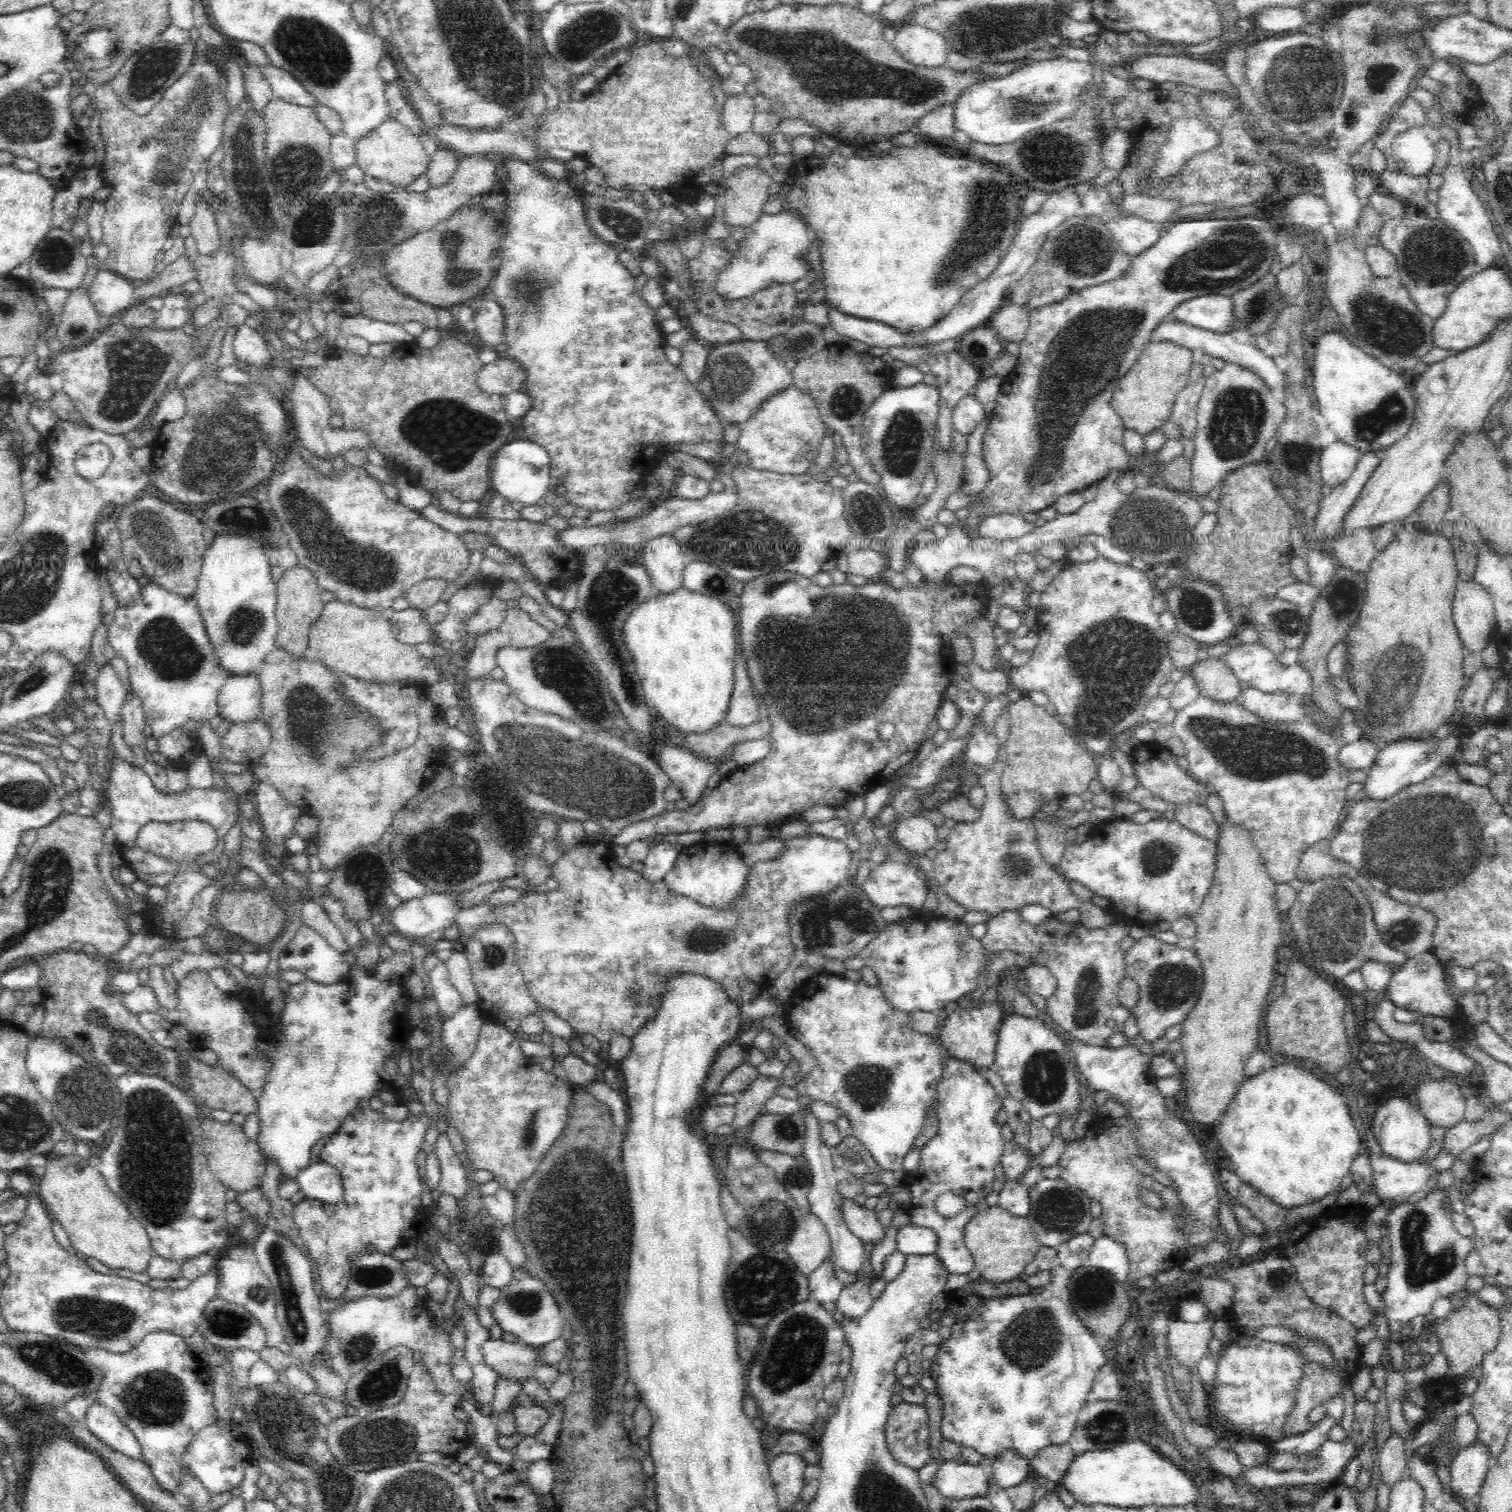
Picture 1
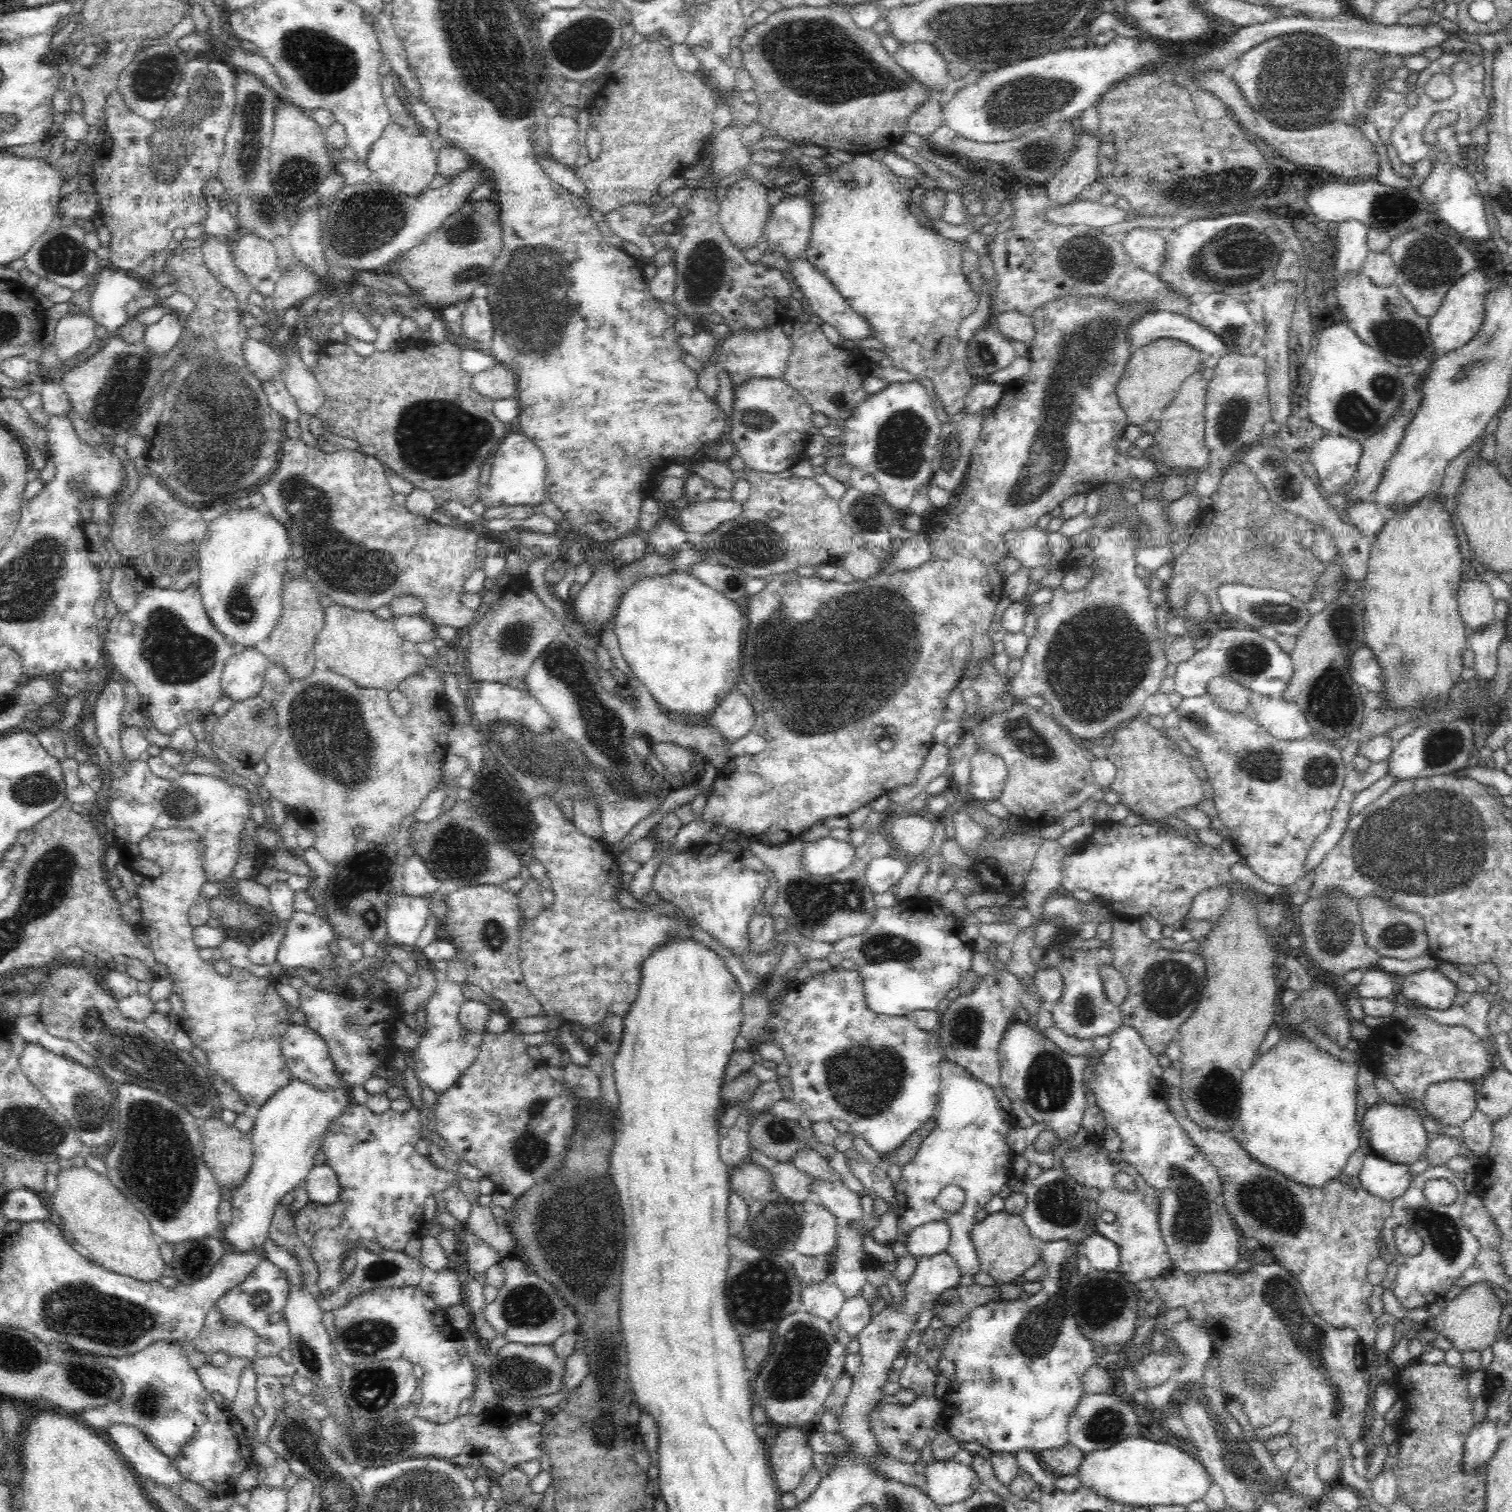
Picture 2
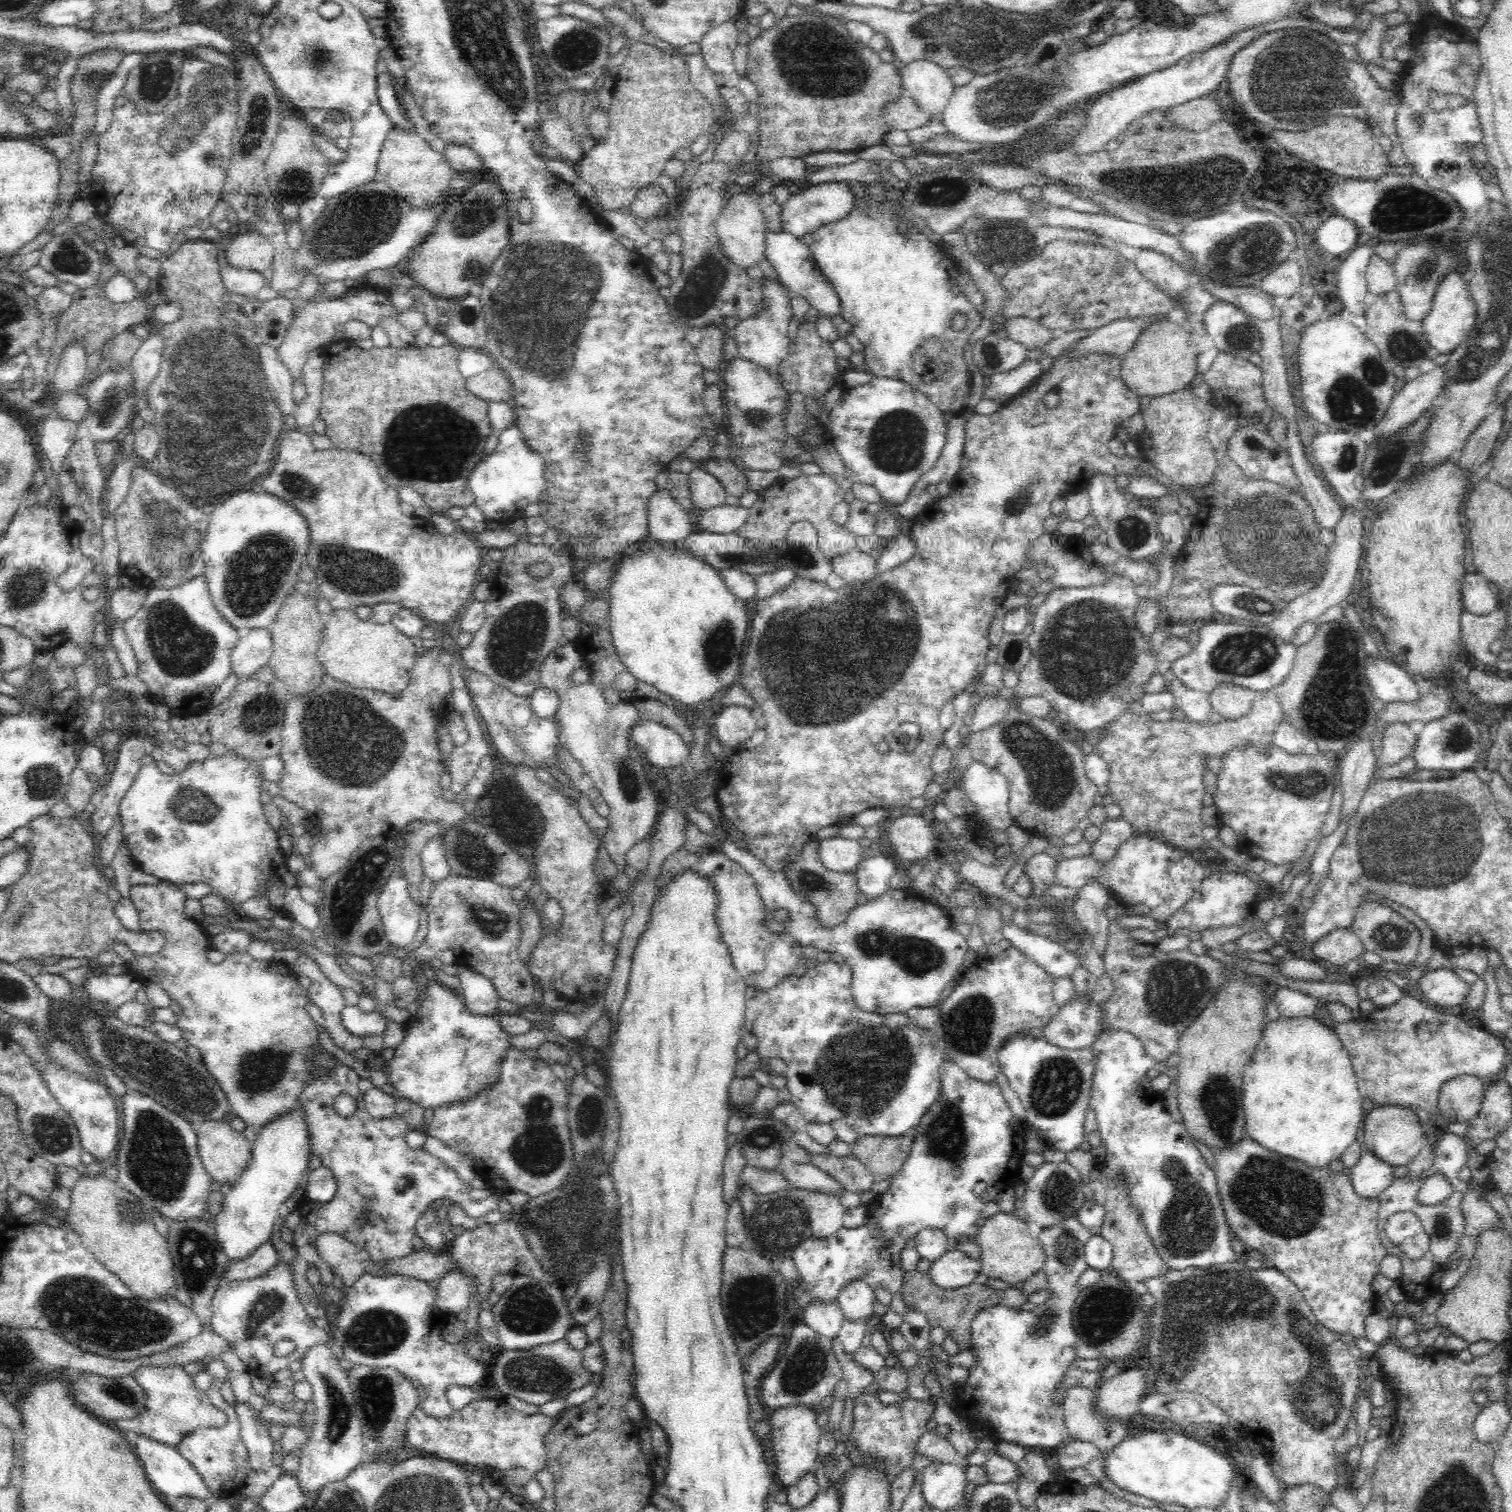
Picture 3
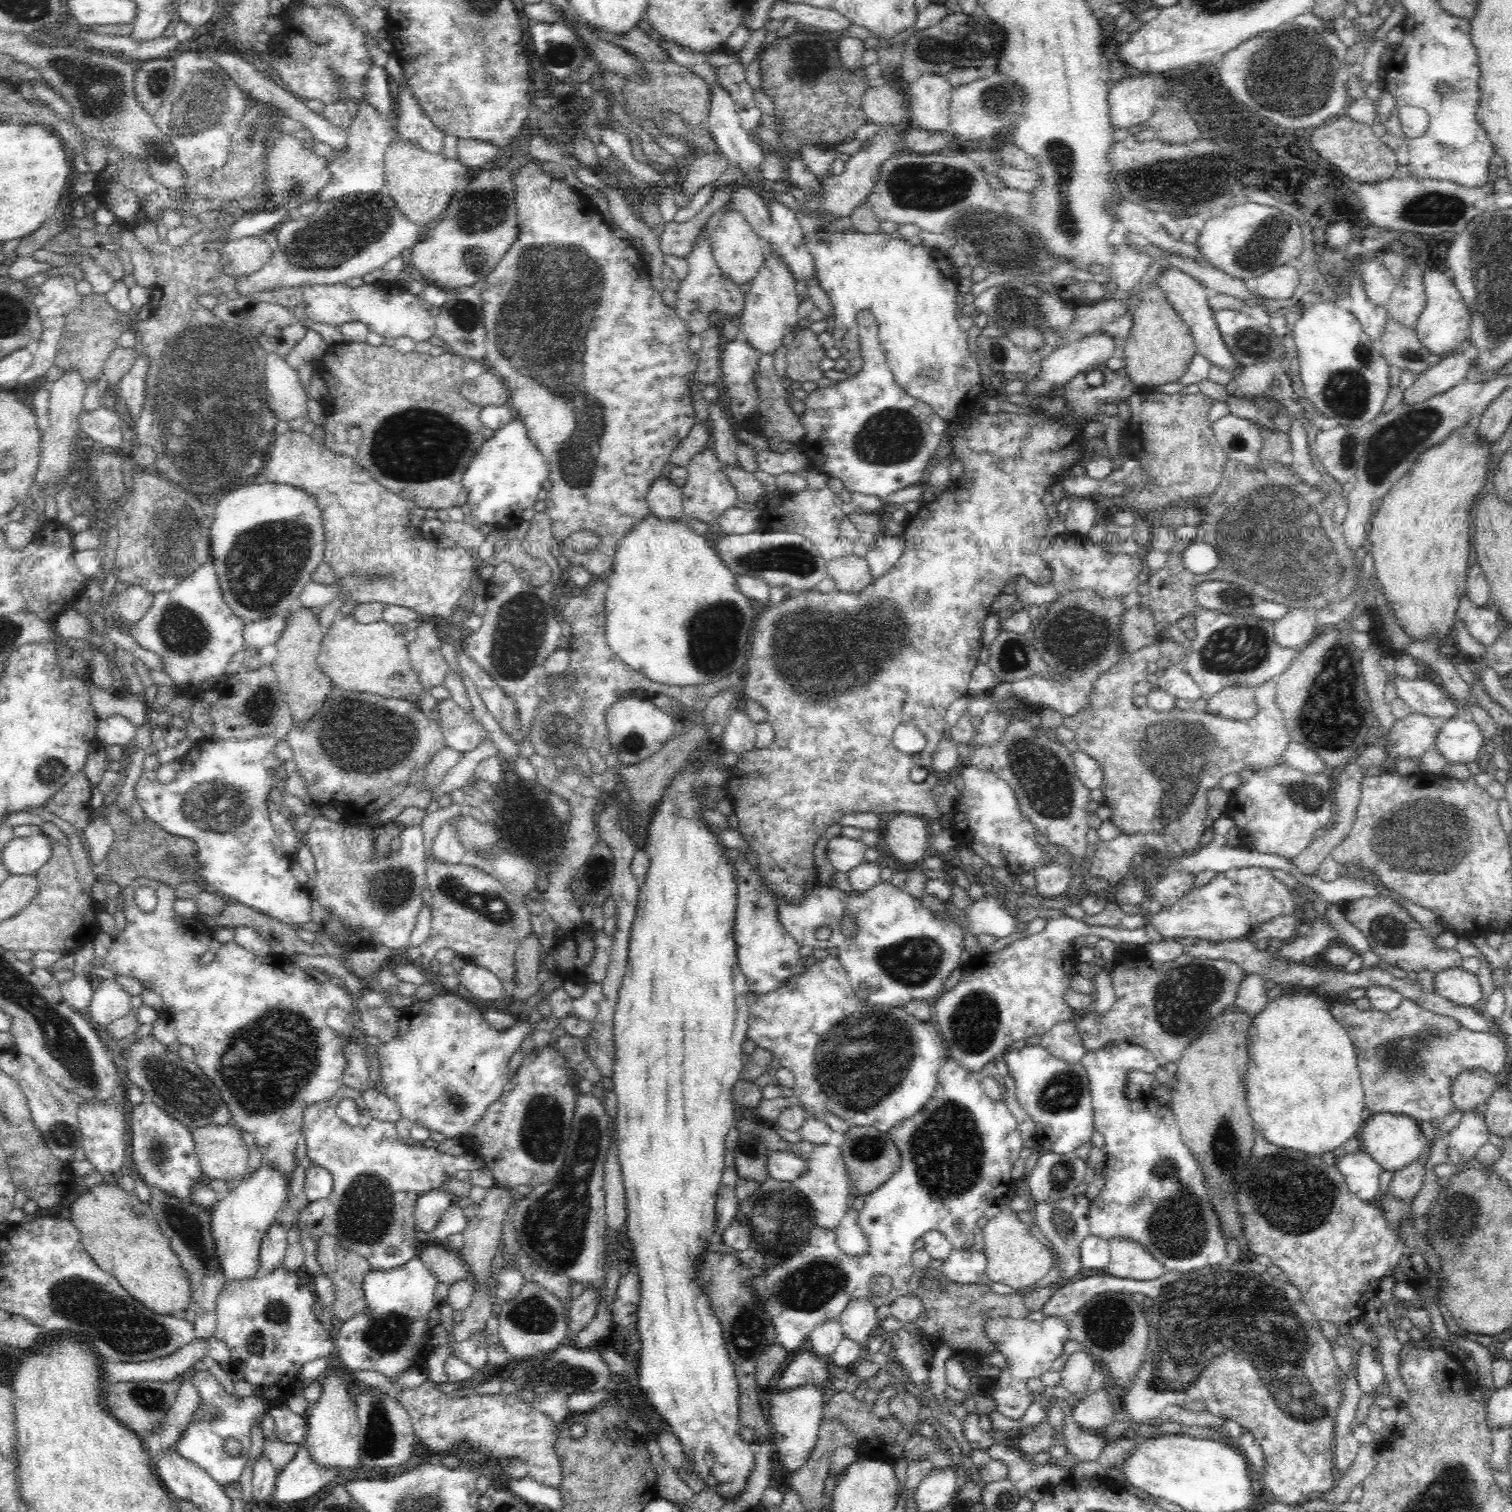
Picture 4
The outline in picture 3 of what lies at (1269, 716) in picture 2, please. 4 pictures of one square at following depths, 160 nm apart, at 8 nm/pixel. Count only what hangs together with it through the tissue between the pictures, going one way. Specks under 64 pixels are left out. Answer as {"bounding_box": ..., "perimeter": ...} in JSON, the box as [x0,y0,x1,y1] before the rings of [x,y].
{"bounding_box":[1274,720,1320,758],"perimeter":[[[1284,720],[1274,733],[1275,746],[1287,754],[1302,754],[1309,758],[1318,758],[1320,752],[1314,741],[1300,733],[1294,725]]]}

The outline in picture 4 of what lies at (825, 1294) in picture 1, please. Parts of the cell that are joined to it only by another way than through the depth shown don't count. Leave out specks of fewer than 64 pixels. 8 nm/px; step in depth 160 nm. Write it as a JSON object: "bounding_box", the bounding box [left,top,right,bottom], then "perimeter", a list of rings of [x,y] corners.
{"bounding_box":[808,1319,844,1363],"perimeter":[[[839,1319],[831,1320],[817,1326],[810,1333],[808,1347],[818,1359],[824,1359],[830,1363],[837,1346],[844,1337]]]}

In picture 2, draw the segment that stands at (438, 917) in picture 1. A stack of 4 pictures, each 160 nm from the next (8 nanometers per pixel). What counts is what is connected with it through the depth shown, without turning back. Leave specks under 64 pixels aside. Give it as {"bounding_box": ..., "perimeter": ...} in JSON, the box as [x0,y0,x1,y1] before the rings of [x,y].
{"bounding_box":[385,891,429,950],"perimeter":[[[401,891],[393,893],[391,897],[387,903],[385,918],[386,942],[414,950],[429,915],[429,905],[424,898],[404,895]]]}

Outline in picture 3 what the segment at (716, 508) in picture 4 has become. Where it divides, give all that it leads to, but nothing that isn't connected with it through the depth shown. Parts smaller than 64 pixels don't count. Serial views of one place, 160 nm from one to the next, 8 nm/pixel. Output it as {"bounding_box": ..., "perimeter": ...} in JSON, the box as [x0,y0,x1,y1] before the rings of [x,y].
{"bounding_box":[688,466,727,512],"perimeter":[[[705,466],[694,467],[688,474],[690,500],[698,512],[704,512],[726,503],[727,492],[722,483]]]}

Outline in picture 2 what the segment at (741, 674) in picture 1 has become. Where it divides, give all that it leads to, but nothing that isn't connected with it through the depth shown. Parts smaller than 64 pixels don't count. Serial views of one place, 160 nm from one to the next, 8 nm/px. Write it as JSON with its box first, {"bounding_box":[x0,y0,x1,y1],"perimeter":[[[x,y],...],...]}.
{"bounding_box":[711,686,756,744],"perimeter":[[[736,686],[714,709],[711,723],[728,744],[752,731],[756,713],[750,703],[749,697],[740,694]]]}

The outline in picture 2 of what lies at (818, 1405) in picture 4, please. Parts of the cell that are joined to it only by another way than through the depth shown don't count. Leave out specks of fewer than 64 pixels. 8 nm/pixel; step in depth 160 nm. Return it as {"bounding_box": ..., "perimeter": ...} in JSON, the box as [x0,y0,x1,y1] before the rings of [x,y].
{"bounding_box":[769,1423,814,1493],"perimeter":[[[776,1423],[776,1437],[772,1444],[772,1450],[770,1450],[769,1462],[775,1485],[780,1493],[793,1492],[800,1485],[806,1473],[813,1468],[814,1451],[807,1439],[812,1430],[810,1427],[797,1426],[797,1424]]]}

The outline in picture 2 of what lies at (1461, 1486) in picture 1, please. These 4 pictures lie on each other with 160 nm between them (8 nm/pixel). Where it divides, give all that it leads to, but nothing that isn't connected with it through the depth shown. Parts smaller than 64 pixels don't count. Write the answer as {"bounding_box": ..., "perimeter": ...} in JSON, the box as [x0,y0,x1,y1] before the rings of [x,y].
{"bounding_box":[1463,1418,1502,1470],"perimeter":[[[1487,1418],[1476,1422],[1465,1442],[1463,1468],[1472,1470],[1480,1468],[1480,1464],[1485,1464],[1498,1448],[1502,1440],[1500,1438],[1502,1431],[1500,1426]]]}

